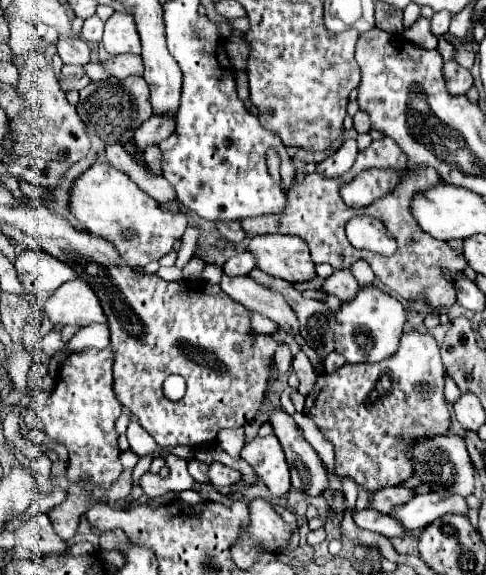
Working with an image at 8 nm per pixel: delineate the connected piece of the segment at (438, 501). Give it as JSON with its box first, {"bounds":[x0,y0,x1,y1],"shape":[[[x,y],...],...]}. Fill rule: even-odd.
{"bounds":[391,492,467,532],"shape":[[[427,492],[415,496],[409,504],[391,512],[407,532],[419,532],[421,528],[429,526],[433,520],[445,514],[467,514],[467,500],[463,496],[441,496],[437,492]]]}

